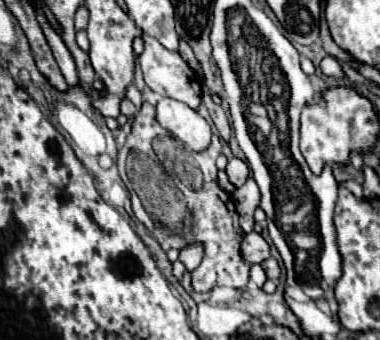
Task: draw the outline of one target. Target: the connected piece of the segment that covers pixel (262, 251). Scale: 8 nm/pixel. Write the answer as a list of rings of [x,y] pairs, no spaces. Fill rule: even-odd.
[[[251,232],[243,238],[243,244],[241,244],[241,252],[243,252],[243,258],[251,264],[261,264],[263,260],[267,260],[271,256],[269,252],[269,244],[263,240],[261,234],[257,232]]]

